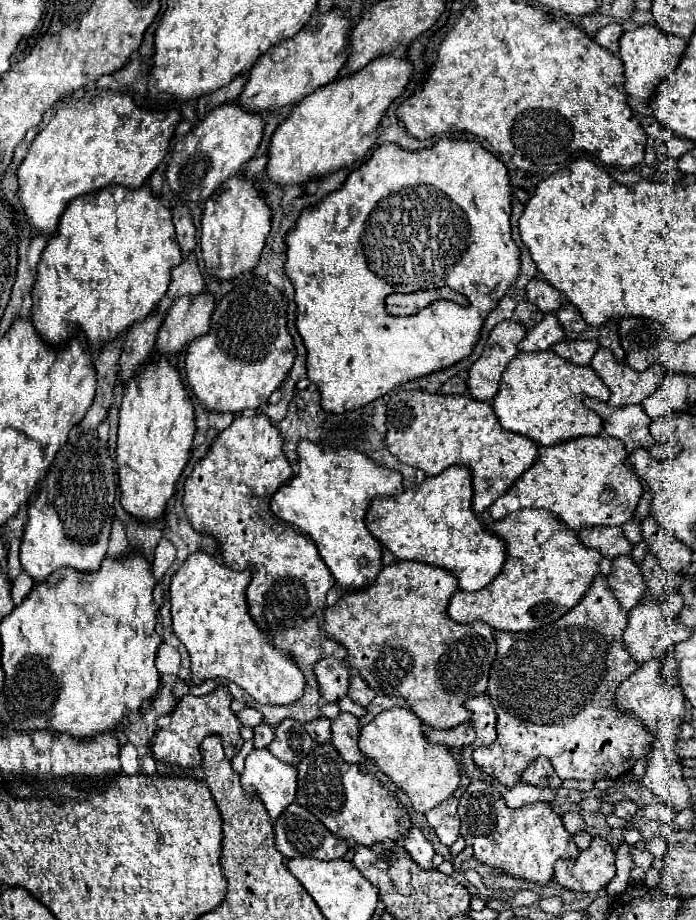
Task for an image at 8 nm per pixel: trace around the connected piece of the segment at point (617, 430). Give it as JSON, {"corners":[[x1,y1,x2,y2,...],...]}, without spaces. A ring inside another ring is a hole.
{"corners":[[585,398,583,402,603,420,603,434,621,440,627,452,633,452,635,448,643,448,651,454,659,450,665,452,665,448,659,448,655,444,649,432,649,418,645,416,639,404,625,406,625,408,613,408,607,402,593,400,593,398]]}

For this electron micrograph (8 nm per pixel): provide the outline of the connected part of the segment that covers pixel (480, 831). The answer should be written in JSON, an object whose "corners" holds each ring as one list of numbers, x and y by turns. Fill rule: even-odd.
{"corners":[[471,782,459,800,461,836,473,848,477,862,511,878,523,878,531,884,547,886,555,876,555,862,561,858,575,860,579,848,563,828,561,818,545,802,535,802,519,810,505,806,503,796,491,782]]}

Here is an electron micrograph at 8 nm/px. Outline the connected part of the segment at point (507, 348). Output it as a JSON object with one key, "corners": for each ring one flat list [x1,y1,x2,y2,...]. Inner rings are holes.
{"corners":[[507,320,493,328,481,358,471,366,467,388,475,400,493,400,499,390,501,374,507,364,519,354,517,344,525,338,525,328,517,320]]}

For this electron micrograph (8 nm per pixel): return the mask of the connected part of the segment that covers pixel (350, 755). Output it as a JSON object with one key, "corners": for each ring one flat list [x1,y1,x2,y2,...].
{"corners":[[341,712,335,720,331,720,331,744,339,752,339,756,349,764,365,762,365,756,357,752,357,736,359,736,359,720,353,714]]}

